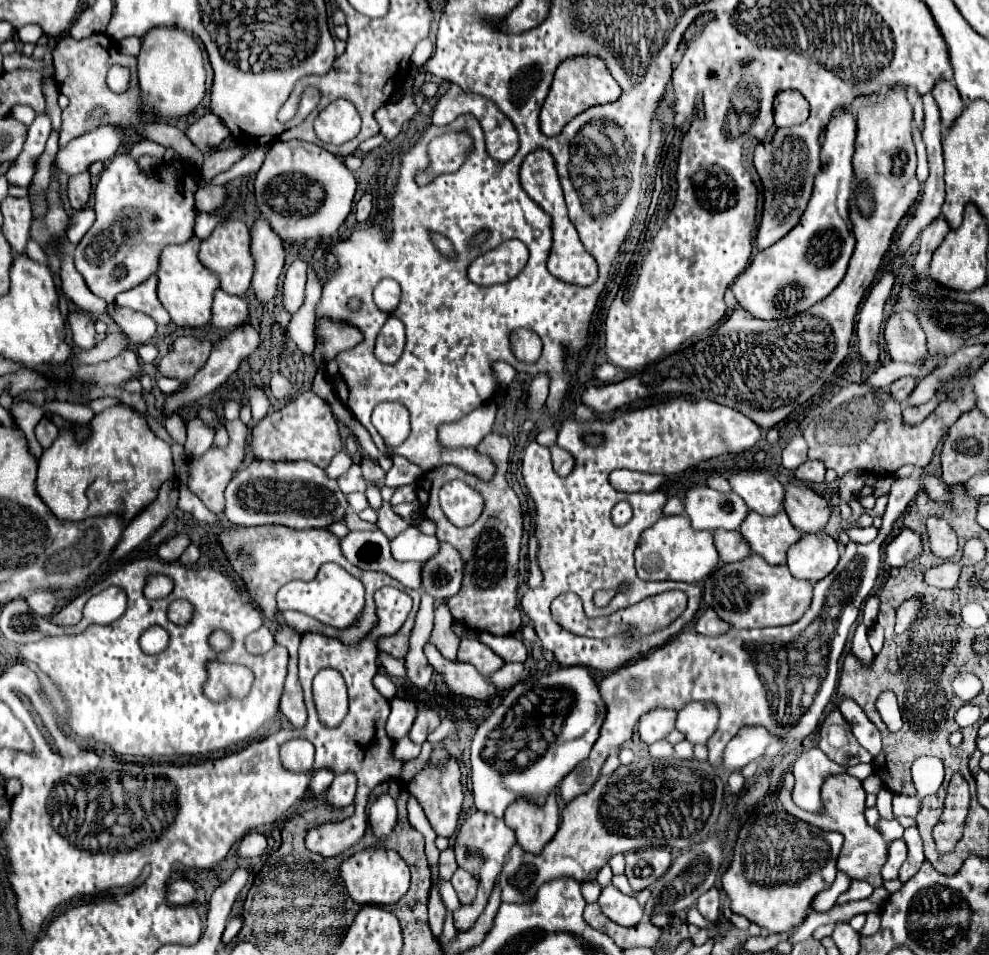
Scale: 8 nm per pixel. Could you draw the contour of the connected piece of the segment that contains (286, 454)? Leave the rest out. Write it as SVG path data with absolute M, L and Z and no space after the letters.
M313 391L299 395L295 401L285 405L281 411L269 413L253 427L253 451L261 459L283 459L283 461L311 461L317 467L325 469L333 455L343 447L337 421L331 413L331 407L319 399Z

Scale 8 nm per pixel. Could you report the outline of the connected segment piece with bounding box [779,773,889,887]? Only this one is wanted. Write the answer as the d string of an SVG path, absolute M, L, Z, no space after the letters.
M785 773L783 777L783 787L779 791L779 799L783 803L783 809L791 815L795 815L797 819L811 823L815 827L821 827L825 831L837 831L845 837L843 841L843 849L841 855L837 859L837 869L847 873L851 879L861 879L871 883L873 887L881 887L883 879L881 879L881 865L887 859L887 841L883 839L883 835L877 831L877 827L869 827L863 811L865 811L865 791L859 779L853 779L851 775L831 775L829 779L825 779L823 787L821 787L821 803L823 803L823 811L813 815L809 811L799 809L793 799L791 799L791 791L793 791L793 775Z

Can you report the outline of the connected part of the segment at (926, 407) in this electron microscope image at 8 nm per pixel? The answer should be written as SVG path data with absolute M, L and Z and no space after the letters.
M933 397L931 401L927 401L927 403L923 403L923 405L915 405L915 407L905 405L905 407L903 407L903 417L905 417L907 423L915 423L915 421L919 423L919 421L925 419L937 405L939 405L939 399L937 399L937 397Z

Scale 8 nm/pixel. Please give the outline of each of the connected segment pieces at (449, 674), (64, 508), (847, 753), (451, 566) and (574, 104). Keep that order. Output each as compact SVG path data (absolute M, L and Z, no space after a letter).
M425 645L425 655L433 665L435 673L441 675L441 679L445 681L447 689L453 695L461 699L479 699L479 701L495 695L497 689L483 675L479 675L479 671L473 665L461 661L449 661L433 645Z
M117 405L95 415L91 435L83 443L75 441L73 431L59 431L59 437L39 459L37 493L59 519L83 521L99 515L119 515L129 523L157 499L161 485L173 475L171 447L155 437L137 411L129 405Z
M833 709L821 723L819 749L829 755L829 759L835 759L841 765L873 763L873 757L857 743L849 723L839 713L839 709Z
M441 543L441 551L421 565L421 589L443 603L461 587L463 559L453 545Z
M589 55L587 57L569 57L557 67L557 73L553 75L549 93L541 107L541 131L547 137L555 137L557 133L561 133L563 125L569 123L581 111L585 111L593 105L613 103L619 99L619 95L621 95L621 87L609 73L603 59L589 57Z

